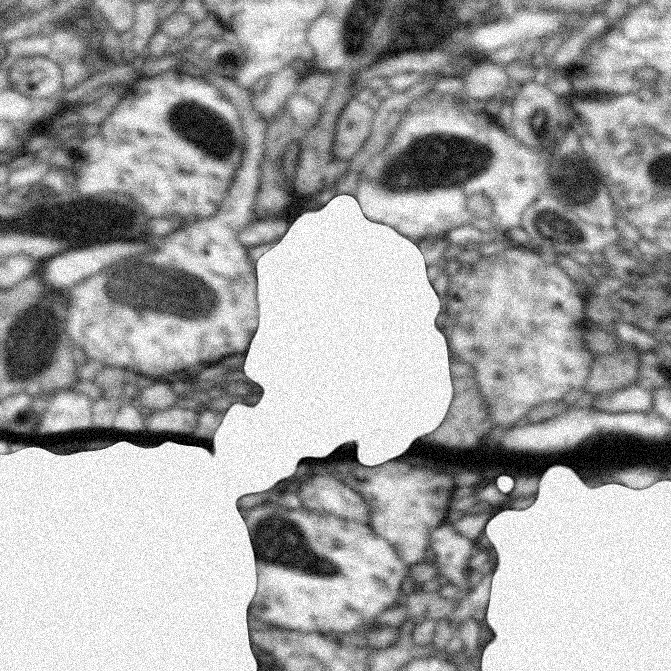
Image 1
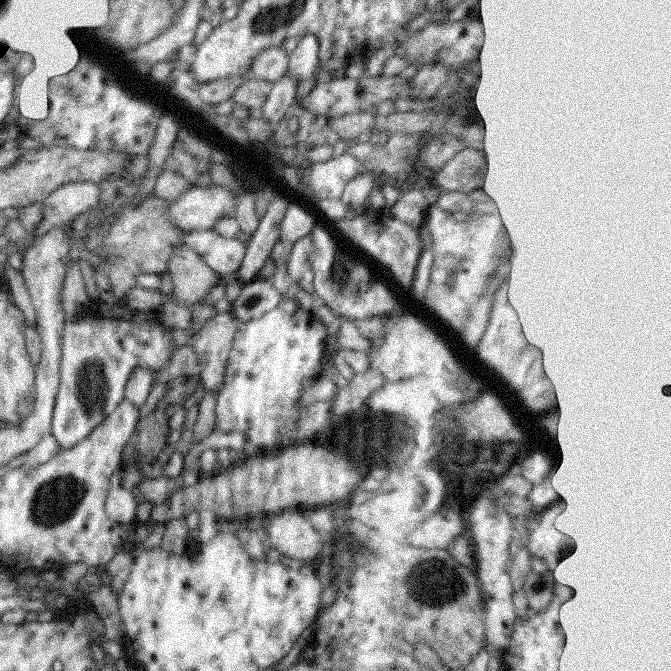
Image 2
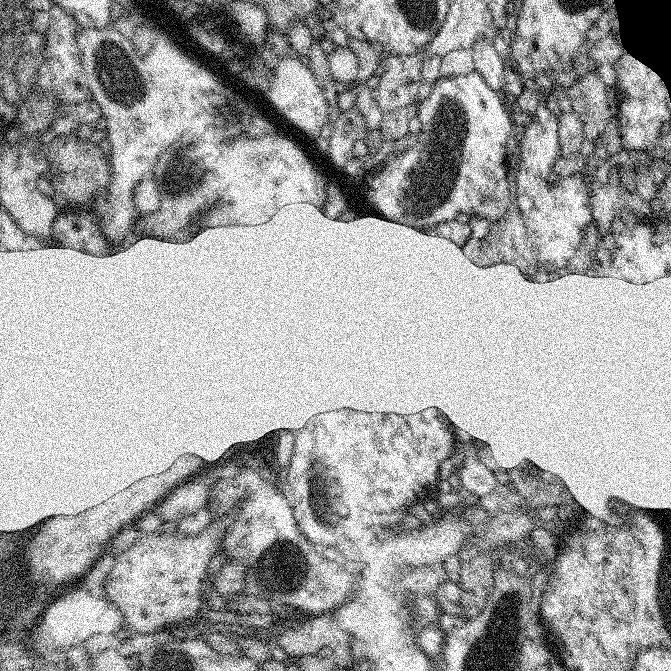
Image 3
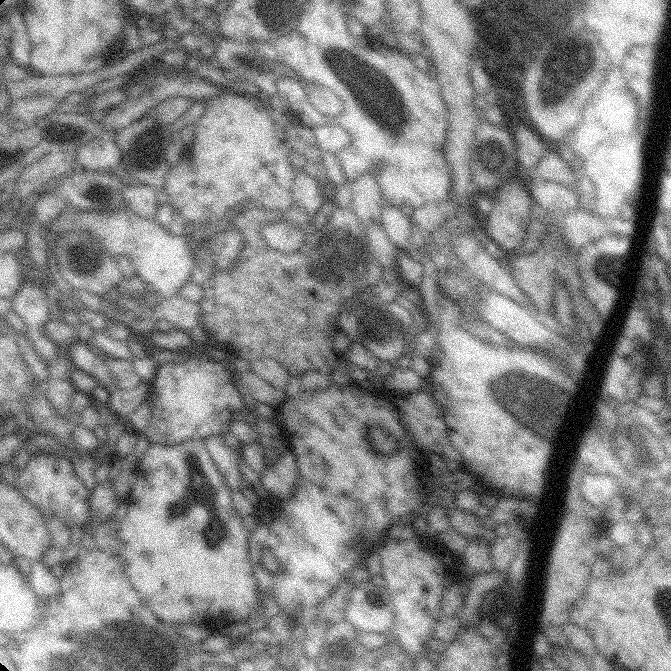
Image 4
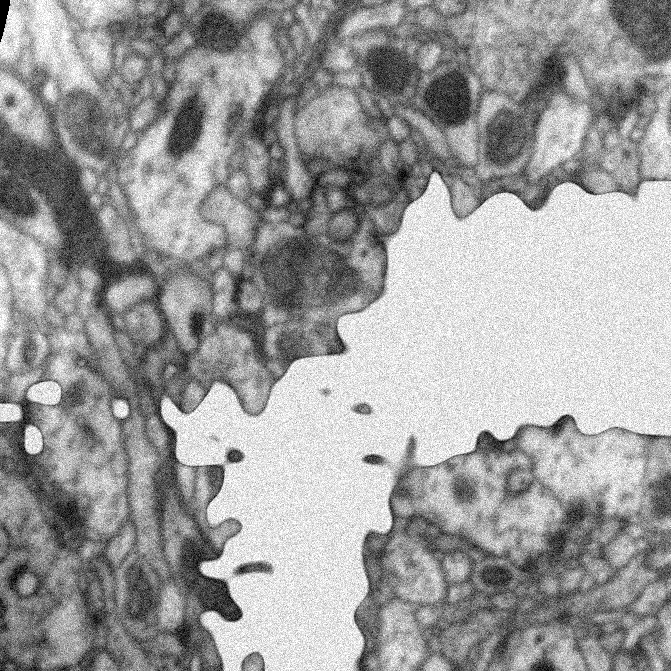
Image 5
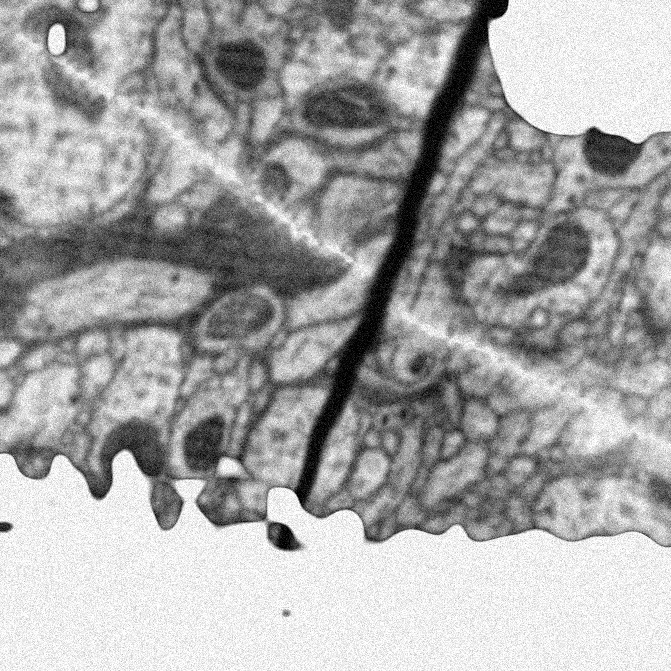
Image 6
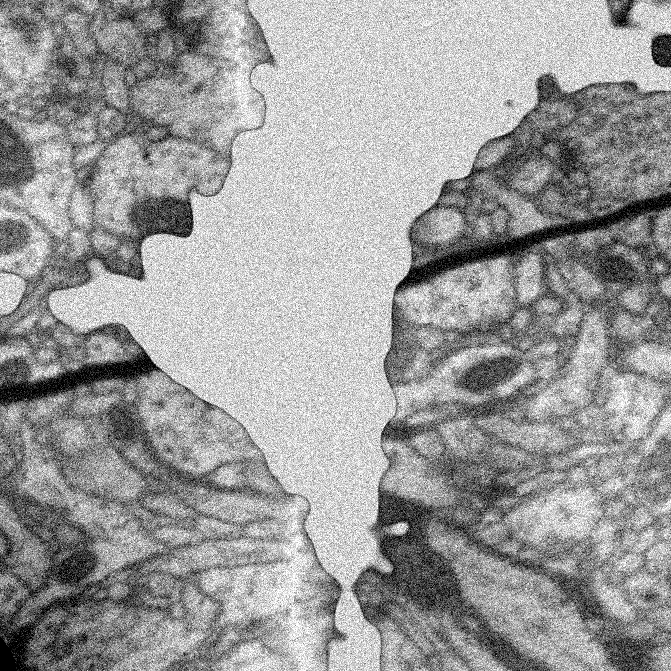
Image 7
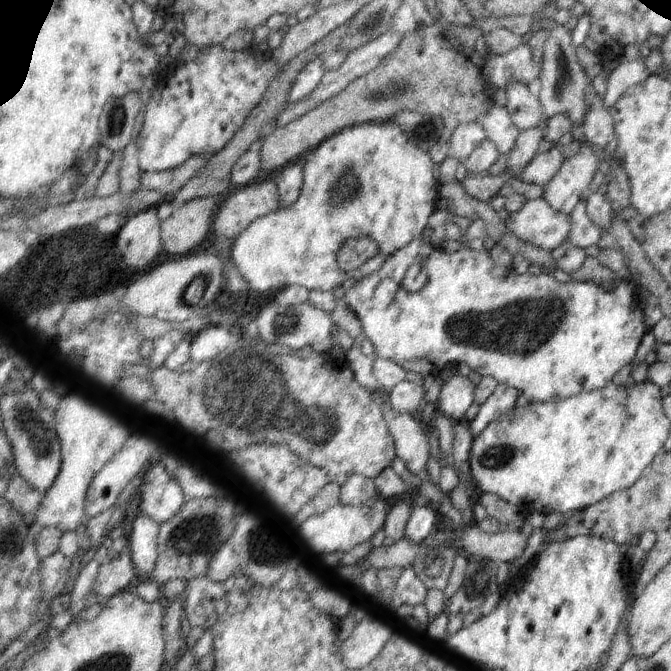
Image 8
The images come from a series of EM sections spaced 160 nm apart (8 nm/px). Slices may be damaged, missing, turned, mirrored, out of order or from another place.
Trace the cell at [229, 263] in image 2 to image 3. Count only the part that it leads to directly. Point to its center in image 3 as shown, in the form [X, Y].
[548, 223]

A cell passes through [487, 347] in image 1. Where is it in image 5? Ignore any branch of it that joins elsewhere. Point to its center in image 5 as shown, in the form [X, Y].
[335, 126]

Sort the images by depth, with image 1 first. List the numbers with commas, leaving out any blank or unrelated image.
1, 4, 5, 8, 7, 3, 6, 2

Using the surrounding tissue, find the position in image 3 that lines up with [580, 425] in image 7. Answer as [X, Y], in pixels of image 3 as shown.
[256, 575]

